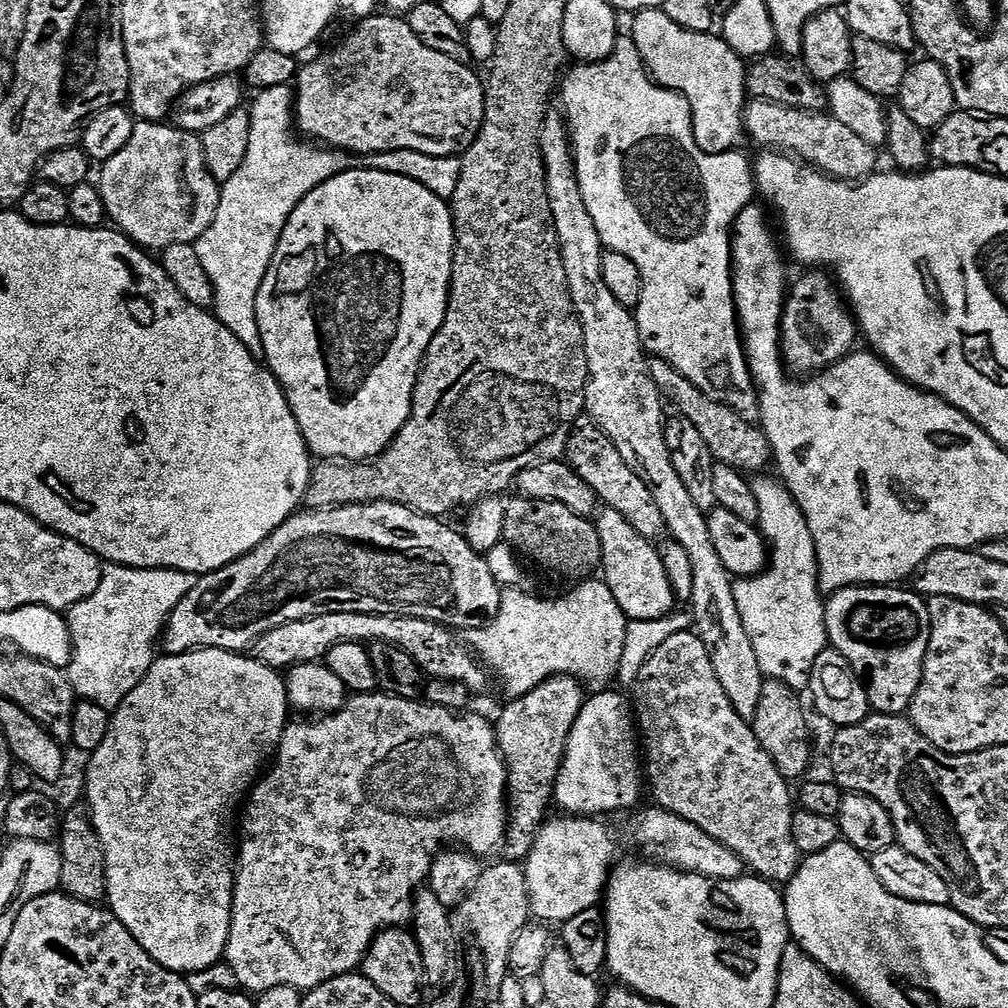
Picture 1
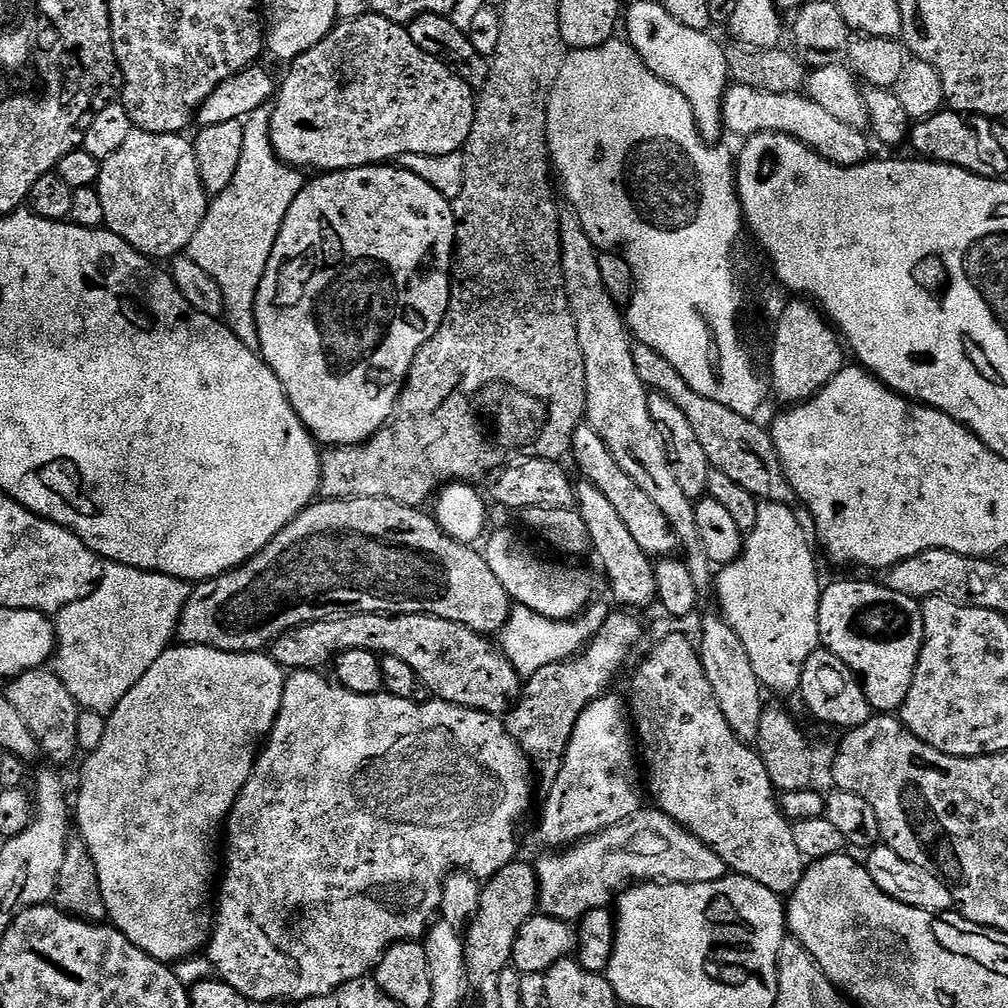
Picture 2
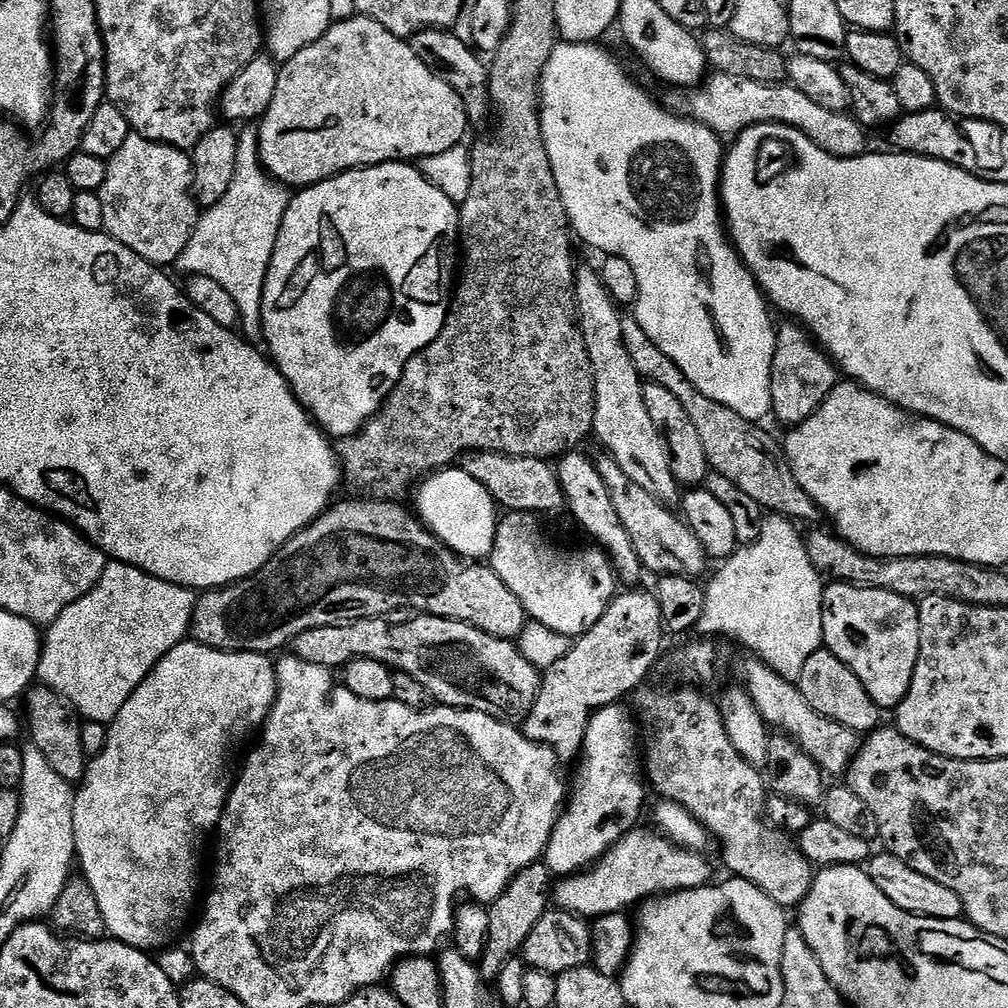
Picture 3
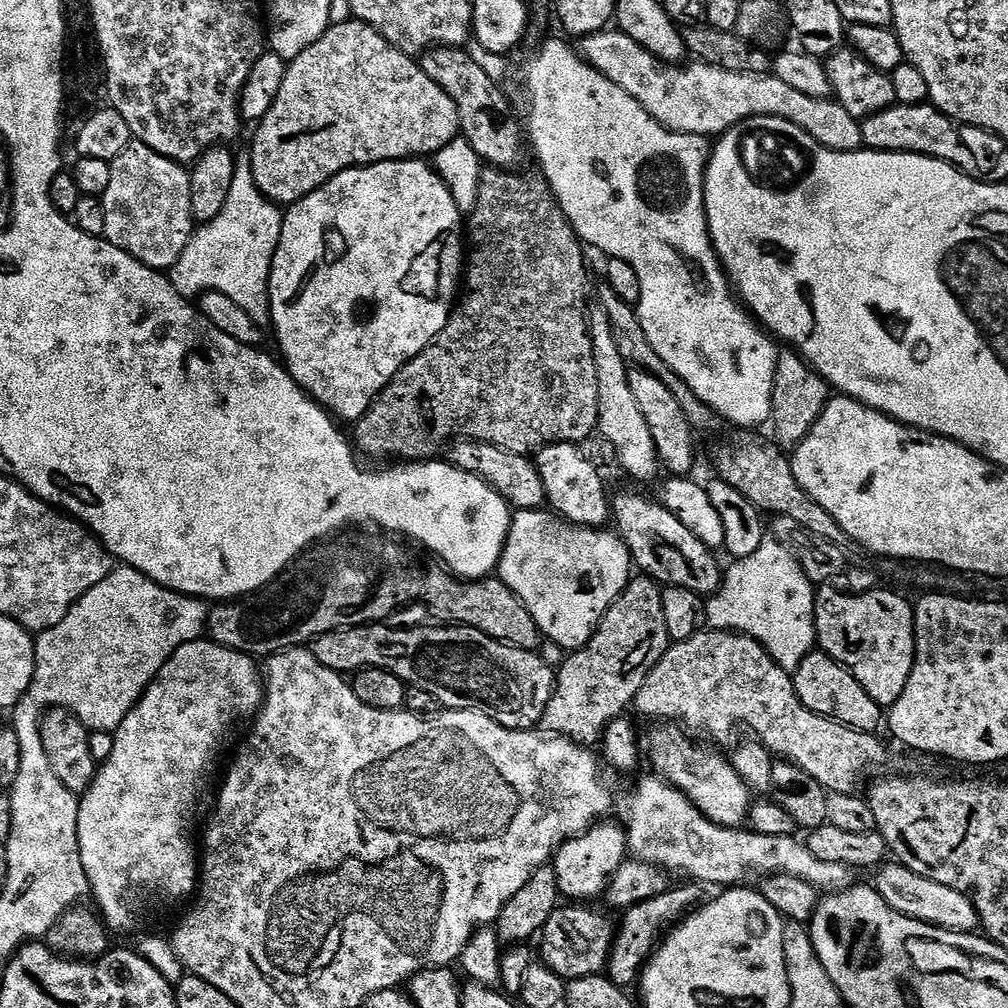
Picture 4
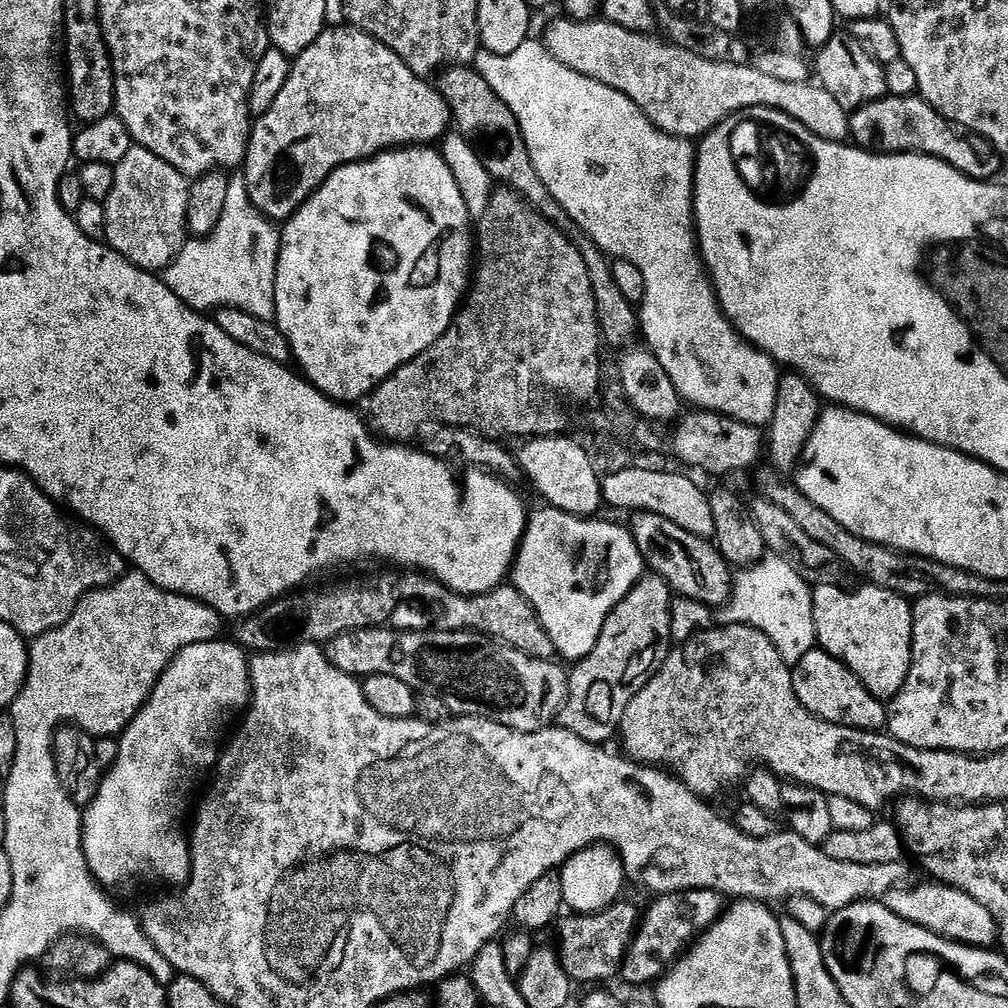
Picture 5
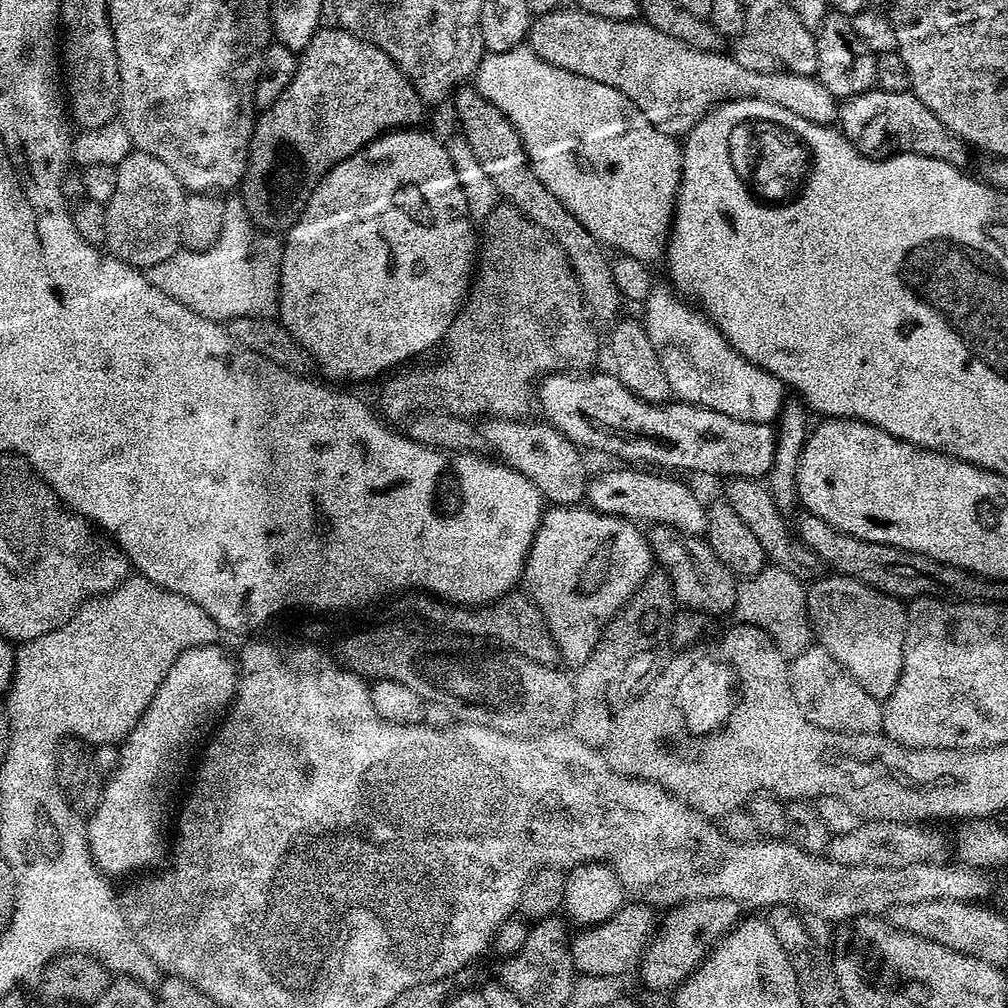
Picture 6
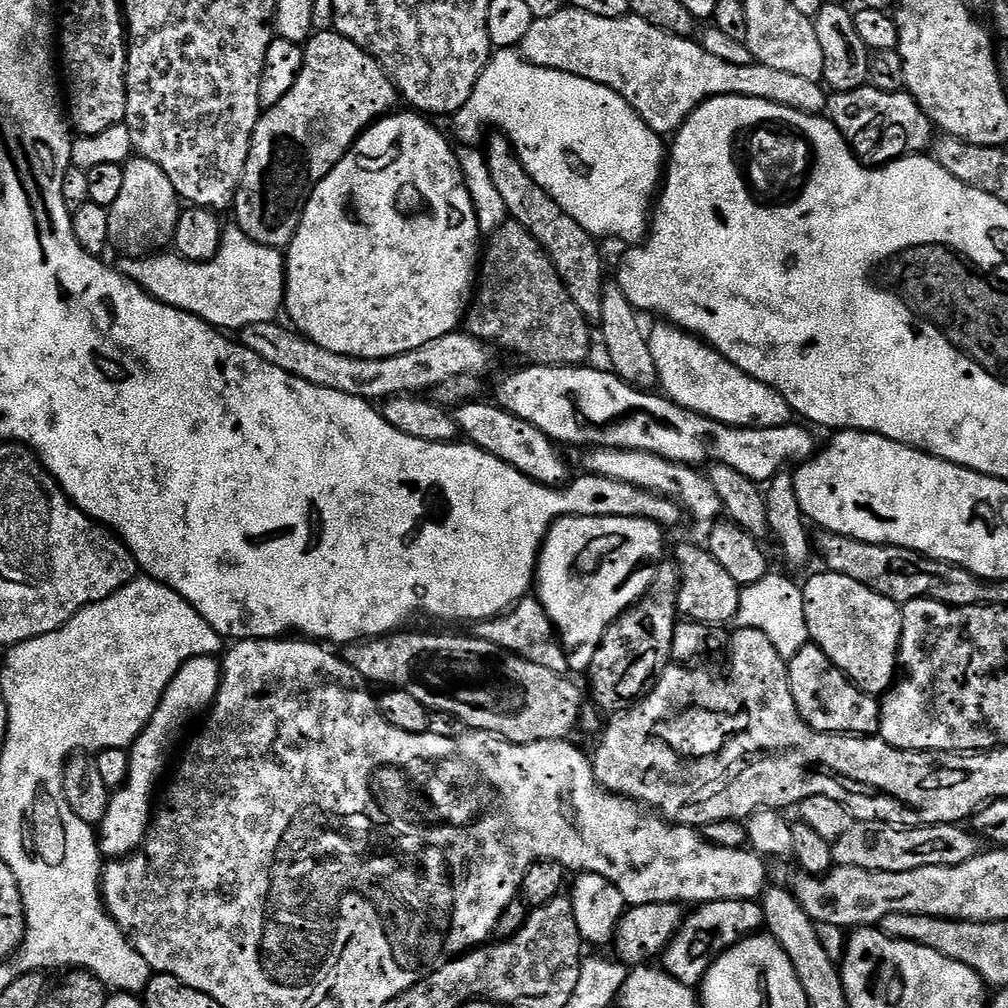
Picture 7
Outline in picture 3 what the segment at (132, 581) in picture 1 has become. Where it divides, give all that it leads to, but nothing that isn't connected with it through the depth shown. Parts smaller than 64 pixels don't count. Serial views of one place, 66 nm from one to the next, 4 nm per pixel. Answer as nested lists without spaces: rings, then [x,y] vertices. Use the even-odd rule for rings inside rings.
[[[108,563],[99,582],[97,582],[85,596],[78,598],[78,602],[66,606],[66,610],[62,610],[62,614],[58,614],[58,618],[52,624],[47,625],[46,631],[42,636],[40,665],[36,671],[39,683],[43,685],[43,687],[53,688],[58,695],[63,696],[85,721],[105,726],[111,724],[122,710],[122,706],[126,706],[130,694],[134,694],[134,690],[138,690],[138,686],[152,673],[154,666],[158,666],[158,662],[162,658],[166,658],[166,654],[170,654],[170,650],[174,650],[189,639],[197,599],[197,593],[191,588],[183,588],[177,584],[166,582],[162,578],[154,578],[150,574],[146,574],[142,570],[138,570],[129,564]]]

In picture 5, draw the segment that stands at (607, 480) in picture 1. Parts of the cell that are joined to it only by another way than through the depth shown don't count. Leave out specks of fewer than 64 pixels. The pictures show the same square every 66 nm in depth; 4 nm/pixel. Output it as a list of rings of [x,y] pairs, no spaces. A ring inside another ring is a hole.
[[[638,512],[631,517],[630,531],[638,550],[642,554],[647,571],[657,572],[668,583],[676,596],[685,596],[691,600],[697,600],[707,604],[709,608],[716,610],[727,605],[732,594],[733,569],[722,558],[722,554],[705,537],[689,534],[682,530],[682,526],[674,526],[670,518],[662,518],[658,514]]]

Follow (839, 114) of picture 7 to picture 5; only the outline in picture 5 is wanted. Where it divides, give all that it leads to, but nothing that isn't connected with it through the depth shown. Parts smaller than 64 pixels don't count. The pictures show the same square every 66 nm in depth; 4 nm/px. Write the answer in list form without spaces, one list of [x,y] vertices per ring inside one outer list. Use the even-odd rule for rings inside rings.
[[[887,95],[882,100],[862,106],[857,112],[851,113],[848,131],[855,147],[866,152],[933,156],[935,160],[954,166],[954,170],[958,170],[971,180],[988,182],[993,179],[992,172],[988,169],[992,164],[991,158],[983,156],[971,144],[973,141],[967,135],[957,131],[951,120],[938,114],[938,110],[934,110],[925,100],[920,99],[919,95]]]

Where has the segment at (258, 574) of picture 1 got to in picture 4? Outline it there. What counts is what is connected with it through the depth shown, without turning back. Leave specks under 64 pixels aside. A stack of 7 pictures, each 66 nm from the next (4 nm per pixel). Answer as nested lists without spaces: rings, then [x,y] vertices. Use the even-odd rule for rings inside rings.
[[[367,531],[357,532],[360,533],[349,540],[320,542],[309,548],[291,565],[290,576],[293,576],[293,580],[284,578],[271,585],[272,604],[268,600],[259,604],[256,598],[247,602],[239,599],[217,603],[209,611],[206,629],[212,643],[235,652],[245,652],[253,658],[267,658],[275,652],[285,652],[287,648],[311,645],[317,636],[339,628],[357,628],[359,624],[378,624],[387,621],[388,615],[398,611],[403,604],[420,603],[425,604],[440,619],[437,621],[445,625],[476,628],[490,638],[502,640],[505,644],[514,645],[515,648],[524,648],[527,652],[537,651],[541,647],[542,637],[536,629],[534,618],[530,618],[524,603],[499,578],[465,582],[460,577],[452,575],[441,561],[421,554],[415,547],[391,535],[367,536],[364,533]]]

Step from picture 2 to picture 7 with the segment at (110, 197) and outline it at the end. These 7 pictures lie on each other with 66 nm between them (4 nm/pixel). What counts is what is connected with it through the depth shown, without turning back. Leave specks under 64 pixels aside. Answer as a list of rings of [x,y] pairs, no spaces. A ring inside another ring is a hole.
[[[143,158],[129,160],[124,165],[122,191],[118,193],[118,199],[115,200],[114,206],[108,209],[110,238],[112,239],[111,247],[124,252],[120,254],[128,258],[163,253],[167,249],[164,247],[169,247],[172,244],[174,230],[178,226],[178,218],[181,211],[182,201],[180,195],[174,190],[174,182],[170,182],[170,178],[166,178],[166,173],[162,170],[162,166],[154,166],[154,162]]]

